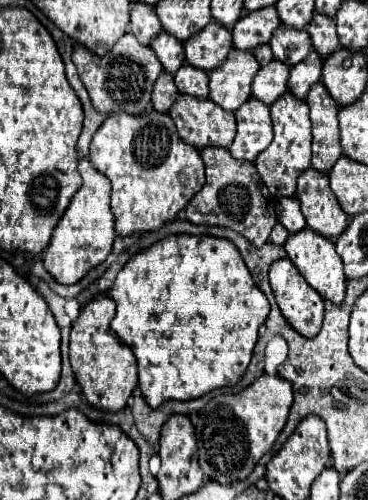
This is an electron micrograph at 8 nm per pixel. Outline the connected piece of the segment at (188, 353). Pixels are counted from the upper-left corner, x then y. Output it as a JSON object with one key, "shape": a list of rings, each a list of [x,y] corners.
{"shape":[[[169,235],[163,241],[151,245],[149,249],[145,249],[143,253],[137,253],[135,257],[131,257],[127,261],[127,265],[119,271],[109,297],[117,303],[117,315],[111,321],[111,329],[117,333],[117,337],[133,351],[133,355],[137,357],[137,365],[139,365],[139,389],[143,391],[145,401],[149,403],[149,407],[157,409],[163,401],[169,399],[177,399],[177,401],[189,401],[189,399],[197,399],[213,389],[219,387],[227,387],[227,385],[237,385],[239,379],[243,377],[243,373],[247,371],[247,365],[251,361],[251,353],[253,347],[257,343],[257,335],[259,335],[259,327],[265,323],[267,315],[269,315],[269,301],[263,297],[263,293],[257,289],[241,253],[237,251],[237,247],[227,241],[227,239],[217,239],[217,237],[195,237],[195,235]]]}

